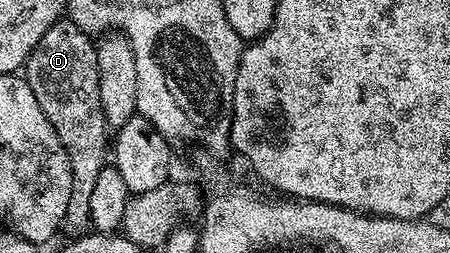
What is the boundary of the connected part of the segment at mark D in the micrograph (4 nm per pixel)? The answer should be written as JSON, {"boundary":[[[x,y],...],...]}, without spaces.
{"boundary":[[[59,21],[43,33],[43,41],[35,45],[29,55],[29,60],[23,68],[23,76],[27,82],[28,90],[35,93],[35,101],[39,101],[39,109],[51,121],[63,149],[67,153],[67,161],[71,165],[71,198],[67,200],[67,213],[63,231],[66,236],[77,237],[90,226],[91,192],[95,185],[95,177],[107,166],[107,128],[103,109],[99,101],[99,69],[97,68],[97,49],[94,40],[86,31],[79,29],[79,25],[68,21]]]}

